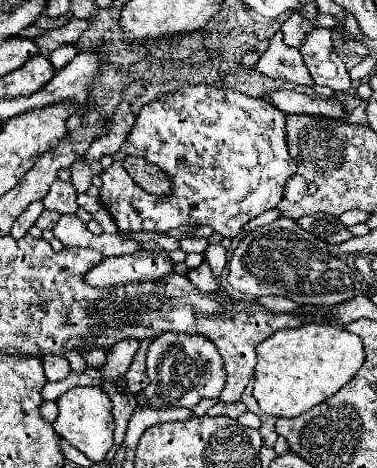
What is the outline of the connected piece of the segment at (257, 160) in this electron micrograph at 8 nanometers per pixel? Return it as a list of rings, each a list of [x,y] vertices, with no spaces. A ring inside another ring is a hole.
[[[187,86],[187,88],[183,88],[181,92],[165,94],[163,98],[159,98],[159,100],[155,100],[155,102],[151,102],[151,104],[147,104],[147,106],[141,108],[141,112],[139,112],[139,116],[137,116],[137,120],[135,120],[135,126],[133,126],[131,132],[127,134],[127,140],[123,142],[123,146],[119,148],[119,152],[113,156],[115,162],[101,174],[101,180],[103,180],[101,196],[99,196],[101,206],[113,216],[113,220],[115,220],[117,226],[119,226],[119,230],[123,230],[123,232],[141,232],[141,230],[147,230],[147,232],[159,232],[159,234],[163,234],[163,232],[167,232],[167,230],[171,230],[171,228],[179,228],[179,226],[199,226],[199,224],[207,224],[207,226],[211,226],[215,232],[223,234],[225,238],[235,238],[235,236],[239,236],[239,234],[243,232],[243,226],[245,226],[249,220],[253,220],[253,218],[259,216],[261,212],[267,212],[267,210],[277,208],[277,204],[279,204],[281,198],[283,198],[283,188],[285,188],[287,178],[293,176],[295,170],[297,170],[295,162],[293,162],[291,156],[289,156],[287,138],[285,138],[285,136],[287,136],[287,134],[285,134],[285,114],[279,112],[273,104],[269,104],[269,102],[265,102],[265,100],[257,100],[257,98],[239,94],[239,92],[235,92],[235,90],[223,90],[223,88],[213,88],[213,86]],[[127,154],[131,154],[131,156],[141,156],[141,158],[145,158],[147,162],[159,166],[159,168],[167,174],[167,178],[171,180],[171,194],[169,194],[169,196],[153,196],[153,194],[145,192],[139,184],[135,184],[135,182],[131,180],[131,176],[125,172],[125,168],[123,168],[123,158],[125,158]]]

